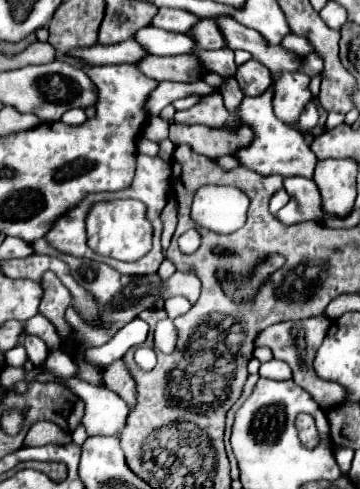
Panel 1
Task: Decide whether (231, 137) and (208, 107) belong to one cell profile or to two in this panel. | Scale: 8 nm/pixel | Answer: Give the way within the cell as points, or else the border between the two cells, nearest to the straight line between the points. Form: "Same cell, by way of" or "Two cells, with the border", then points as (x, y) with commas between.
Two cells, with the border (174, 123), (186, 125), (200, 124), (211, 128), (216, 128), (217, 126), (225, 125)

